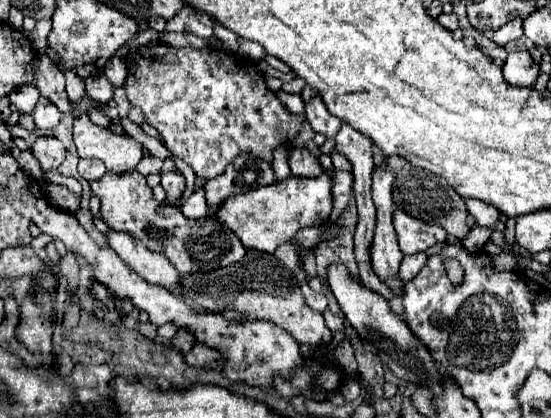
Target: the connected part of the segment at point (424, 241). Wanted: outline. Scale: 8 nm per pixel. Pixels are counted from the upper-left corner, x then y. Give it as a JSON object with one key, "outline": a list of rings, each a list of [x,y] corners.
{"outline":[[[398,206],[394,208],[394,230],[398,236],[398,244],[402,254],[416,254],[416,252],[424,252],[426,248],[444,242],[446,238],[446,230],[442,230],[440,226],[434,224],[426,224],[420,222],[418,218],[412,218],[410,214],[404,214],[404,210],[400,210]]]}

